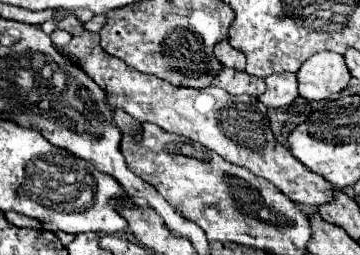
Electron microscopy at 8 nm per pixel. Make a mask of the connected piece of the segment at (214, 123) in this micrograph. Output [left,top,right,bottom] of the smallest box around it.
[54,16,336,208]

